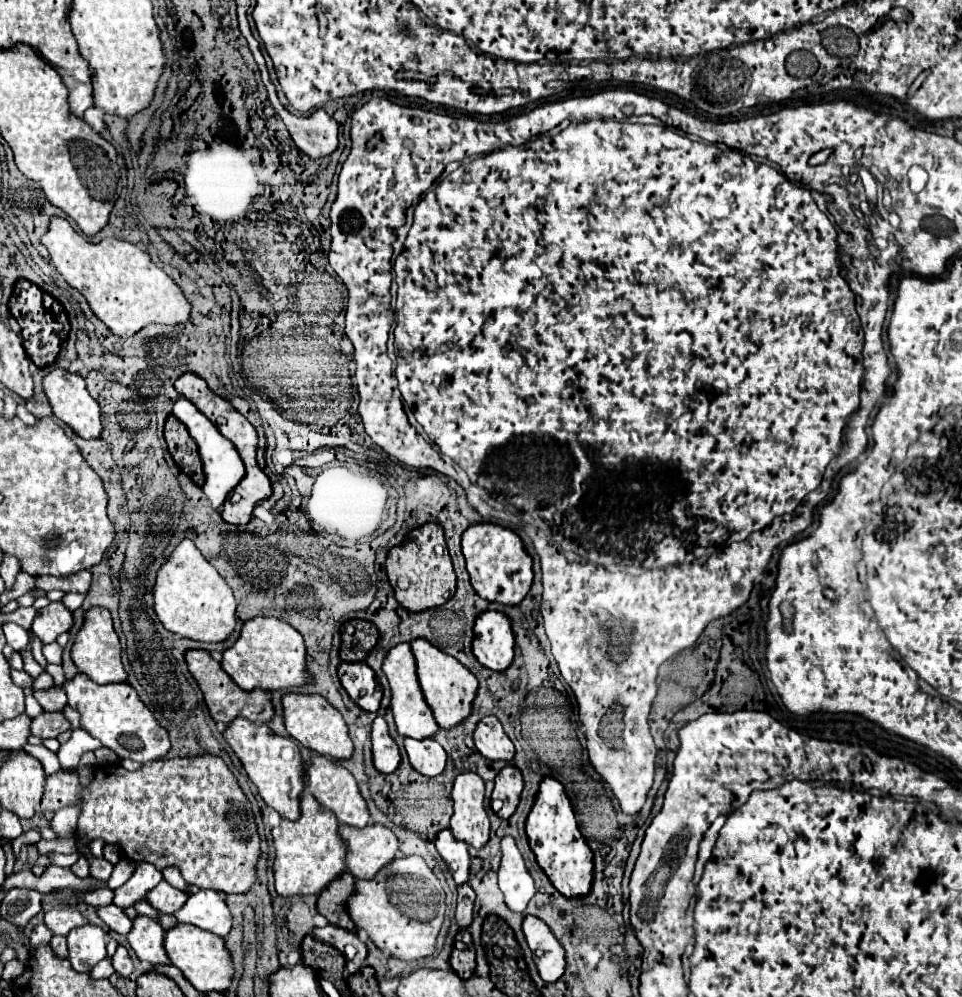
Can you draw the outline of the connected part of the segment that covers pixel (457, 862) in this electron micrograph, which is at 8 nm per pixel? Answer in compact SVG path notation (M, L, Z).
M444 829L438 833L436 847L438 847L442 859L446 861L446 865L450 867L450 873L452 873L456 885L464 885L468 881L468 875L470 875L468 845L462 841L456 841L452 831Z

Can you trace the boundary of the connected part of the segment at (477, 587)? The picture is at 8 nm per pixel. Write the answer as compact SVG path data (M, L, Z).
M476 523L462 533L462 553L474 591L486 599L504 605L518 605L532 585L532 557L526 553L522 539L496 523Z

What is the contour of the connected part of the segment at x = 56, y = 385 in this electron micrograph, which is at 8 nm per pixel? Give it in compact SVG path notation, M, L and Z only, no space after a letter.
M54 369L44 377L44 391L50 401L52 413L64 421L72 431L82 439L100 439L102 433L102 421L100 421L100 407L86 391L86 381L80 375L68 373L64 369Z

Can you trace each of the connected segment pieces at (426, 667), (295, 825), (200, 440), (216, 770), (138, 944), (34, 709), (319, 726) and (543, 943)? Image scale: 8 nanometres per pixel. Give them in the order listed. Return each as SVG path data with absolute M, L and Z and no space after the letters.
M414 639L410 643L410 647L412 647L412 653L416 657L420 687L424 691L426 703L434 711L436 723L442 729L452 729L452 727L460 725L462 721L466 721L472 713L472 703L474 703L474 697L478 691L478 679L458 659L442 653L426 639Z
M302 793L300 811L302 815L298 821L284 819L280 827L272 829L276 847L274 877L280 897L320 895L322 889L326 889L338 875L346 871L346 845L338 835L336 815L322 807L310 793Z
M180 397L176 403L174 403L174 417L178 417L190 431L190 435L194 437L194 441L198 443L198 451L200 451L200 457L202 457L202 465L204 465L204 475L206 475L206 483L204 483L204 493L206 497L210 499L212 507L216 511L222 509L222 503L226 499L226 495L242 481L242 477L246 475L246 469L244 469L244 463L234 447L232 441L226 441L224 435L214 427L214 423L202 415L188 399Z
M202 753L202 755L194 755L194 757L176 757L176 759L158 759L158 761L152 761L152 763L146 763L142 765L142 769L138 771L126 771L122 765L118 763L110 763L110 765L100 765L96 767L96 775L94 775L94 781L88 789L80 791L80 785L78 785L78 773L76 771L58 771L50 777L46 777L48 783L44 785L44 795L42 795L42 811L50 809L50 811L58 811L62 809L64 805L82 805L82 813L80 813L80 819L78 819L78 831L84 831L90 839L96 839L96 837L102 837L106 843L114 843L114 845L120 845L124 855L128 859L132 859L134 863L152 863L158 871L162 871L164 867L168 865L174 865L180 869L182 877L186 881L190 881L190 885L196 885L198 889L214 889L214 891L222 891L222 893L248 893L250 887L254 885L256 881L256 865L258 865L258 859L260 859L260 835L256 831L256 821L254 821L254 813L252 813L252 805L248 801L248 797L244 795L244 791L240 789L238 785L238 779L234 777L234 773L226 767L226 763L216 757L216 755L210 755L210 753Z
M140 915L134 919L134 927L128 933L128 943L140 961L148 965L172 965L166 949L162 947L164 935L166 931L156 921Z
M24 687L24 693L26 693L26 715L30 715L32 719L36 719L42 713L42 707L34 699L34 691L30 687Z
M288 693L288 695L284 695L282 705L284 705L284 723L286 723L288 733L296 741L300 741L304 747L308 747L316 753L322 753L324 757L330 757L334 761L342 761L342 759L352 757L354 743L348 735L348 727L344 723L344 717L324 697Z
M528 915L522 923L526 941L534 951L534 961L544 981L558 981L566 971L566 955L560 941L554 937L550 927L538 919Z

